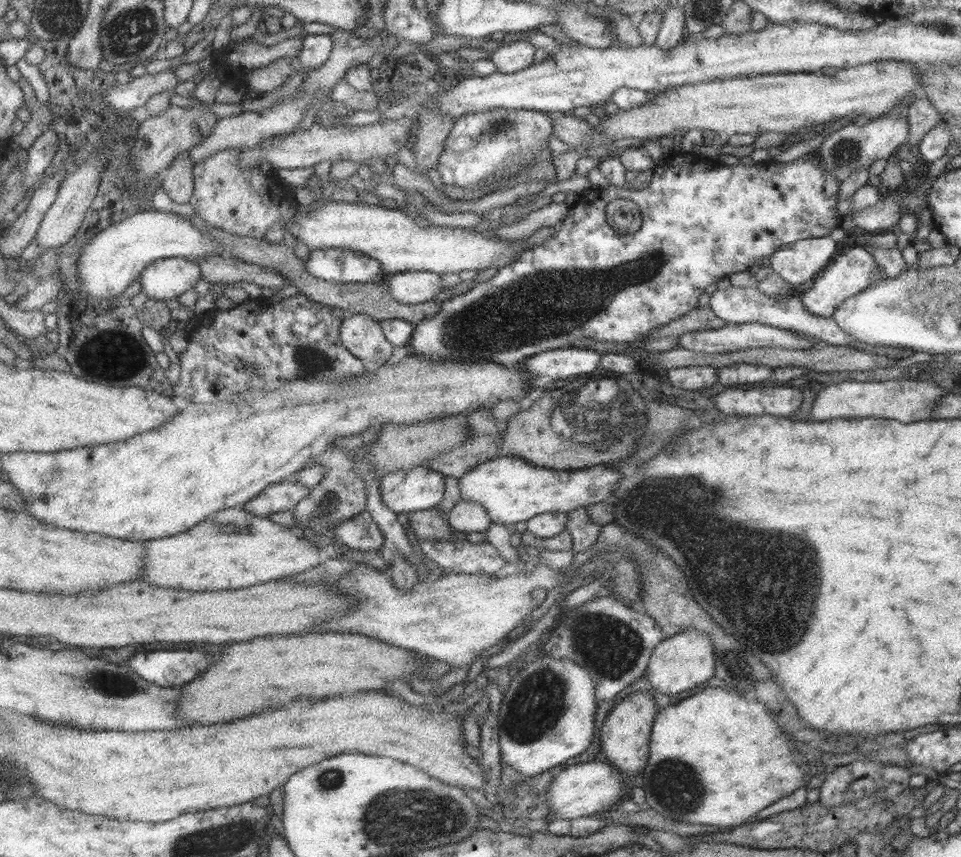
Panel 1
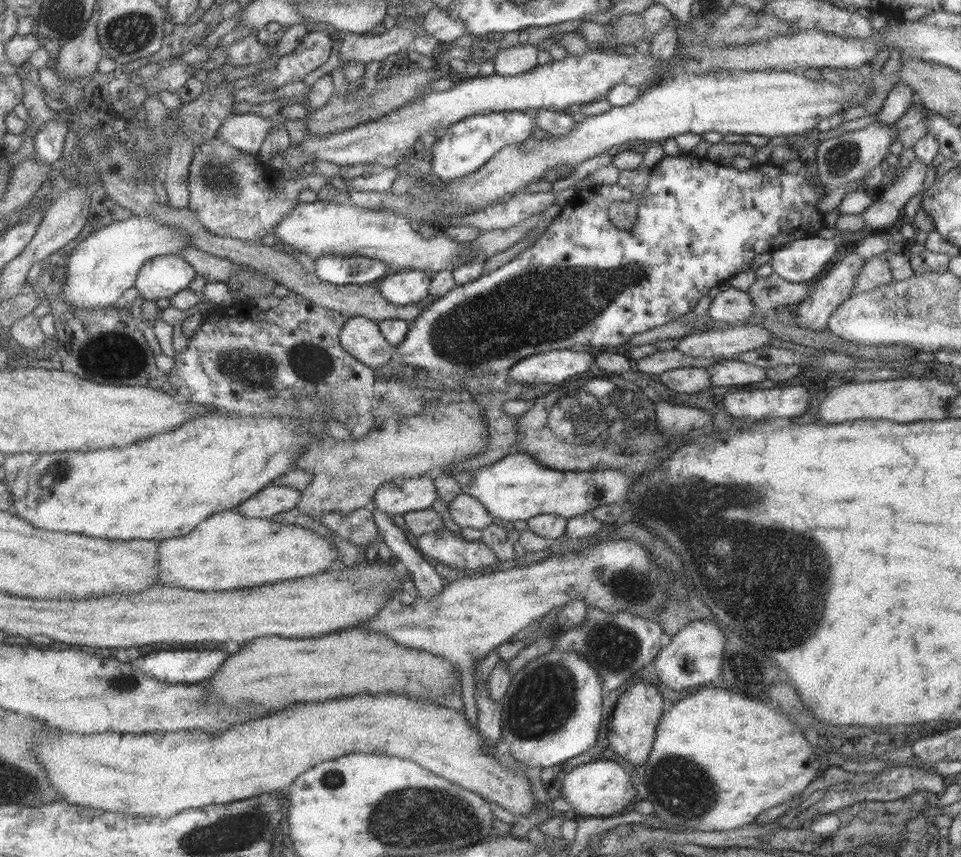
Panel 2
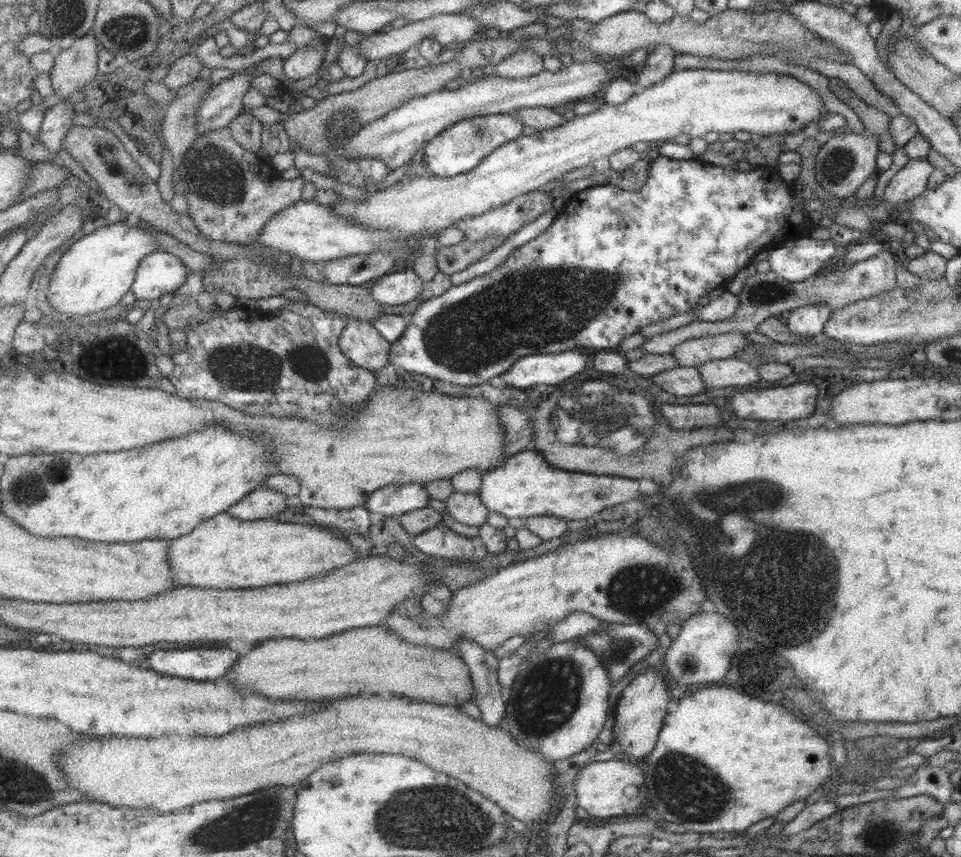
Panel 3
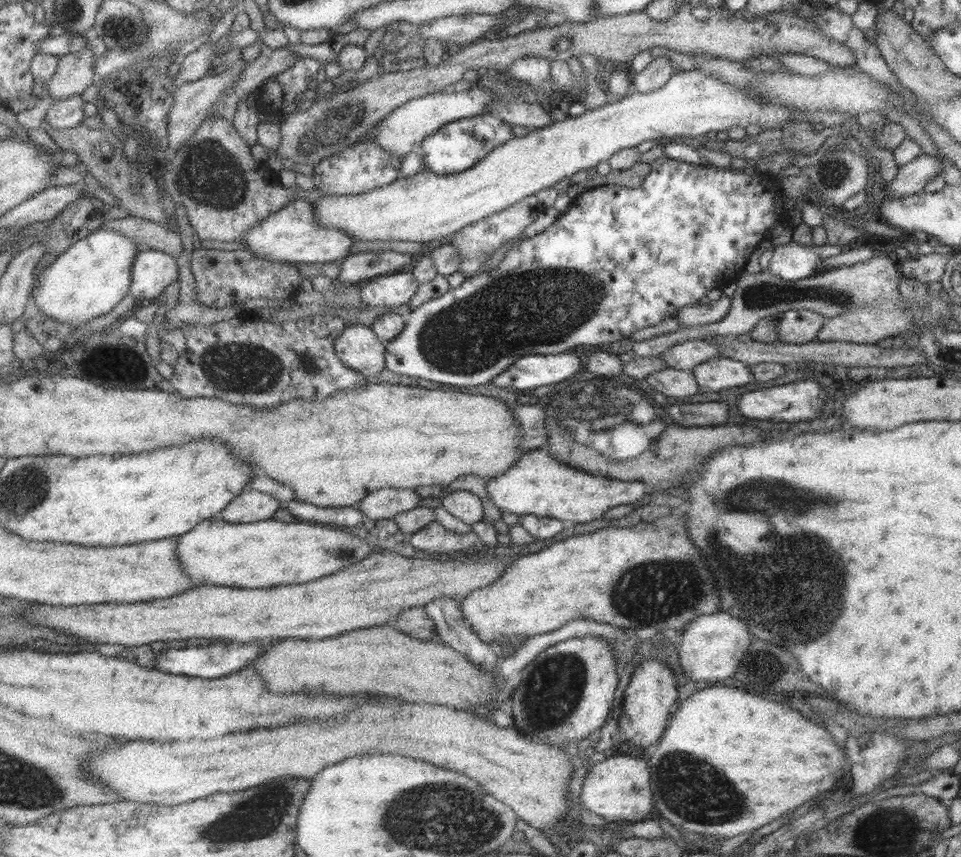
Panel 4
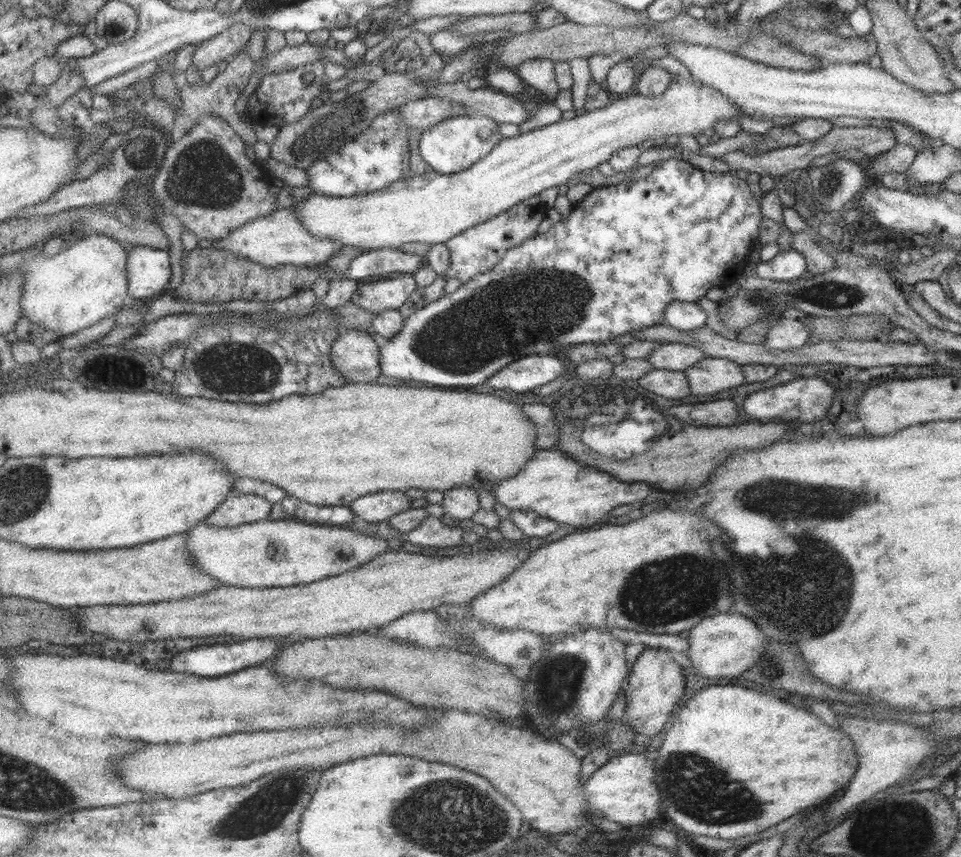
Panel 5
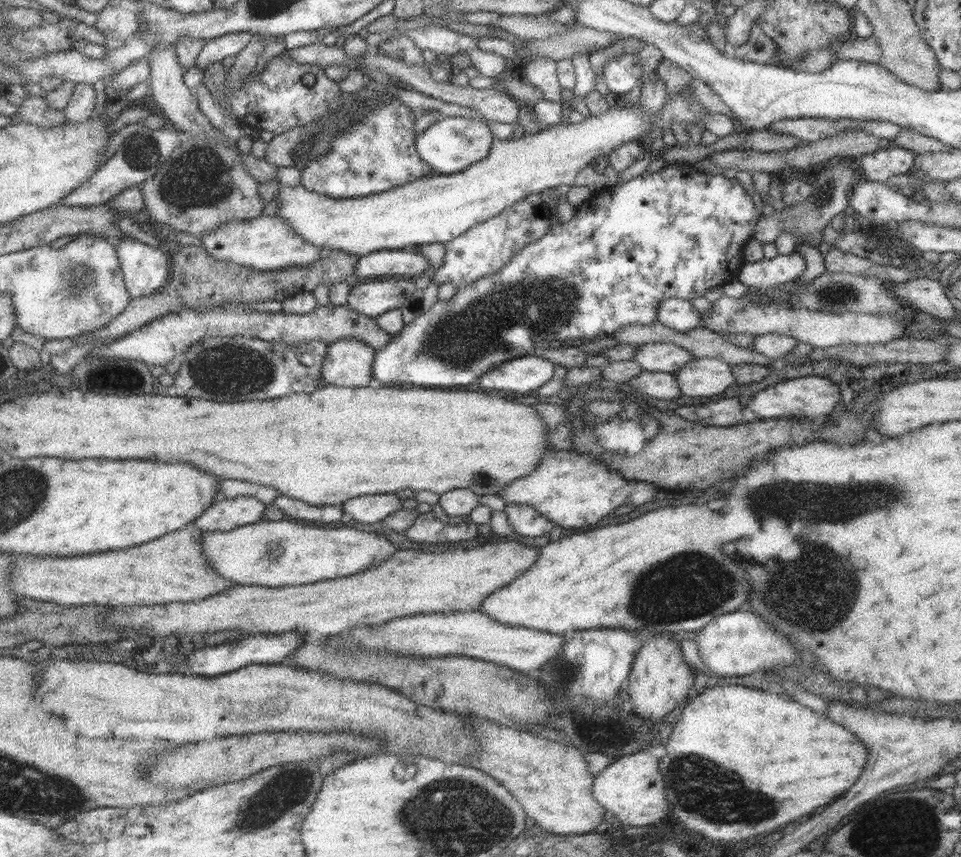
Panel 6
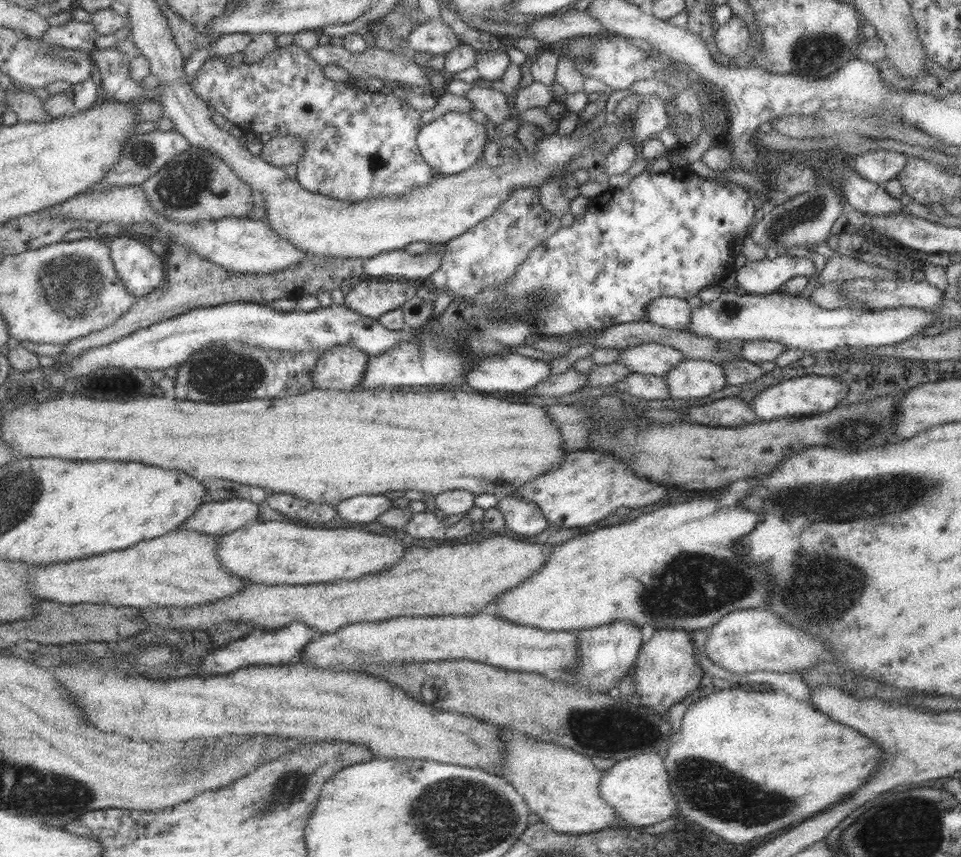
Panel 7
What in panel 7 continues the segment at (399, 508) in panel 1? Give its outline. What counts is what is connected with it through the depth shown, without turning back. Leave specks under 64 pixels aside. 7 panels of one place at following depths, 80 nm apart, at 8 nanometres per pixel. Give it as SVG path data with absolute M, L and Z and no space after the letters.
M359 495L343 500L335 506L339 518L354 524L375 522L381 514L393 508L393 502L384 495Z

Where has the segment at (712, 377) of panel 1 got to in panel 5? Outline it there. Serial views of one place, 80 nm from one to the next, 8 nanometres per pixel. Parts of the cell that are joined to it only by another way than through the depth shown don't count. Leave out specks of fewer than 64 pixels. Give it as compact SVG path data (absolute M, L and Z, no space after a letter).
M649 369L637 380L641 388L661 398L691 398L683 371Z

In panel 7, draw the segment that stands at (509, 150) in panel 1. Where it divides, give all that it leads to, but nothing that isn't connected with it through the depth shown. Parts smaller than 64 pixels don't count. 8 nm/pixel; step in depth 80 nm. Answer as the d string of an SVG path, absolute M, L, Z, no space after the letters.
M447 112L443 116L421 124L416 136L416 145L421 156L427 161L436 174L455 175L467 170L483 154L485 140L489 138L485 127L473 121L467 114Z

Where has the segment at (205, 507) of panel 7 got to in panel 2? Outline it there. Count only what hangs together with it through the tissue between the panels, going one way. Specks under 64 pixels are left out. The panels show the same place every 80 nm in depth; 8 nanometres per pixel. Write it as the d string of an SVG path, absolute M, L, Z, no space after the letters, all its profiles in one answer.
M271 484L235 511L247 518L271 519L275 514L298 507L302 498L302 490Z

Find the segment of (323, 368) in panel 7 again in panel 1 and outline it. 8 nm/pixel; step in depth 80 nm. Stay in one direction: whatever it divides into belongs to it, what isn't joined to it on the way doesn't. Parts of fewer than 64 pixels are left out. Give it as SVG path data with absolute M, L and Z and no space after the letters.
M347 315L340 335L349 352L364 362L383 365L393 356L395 345L388 339L380 321L373 315Z

